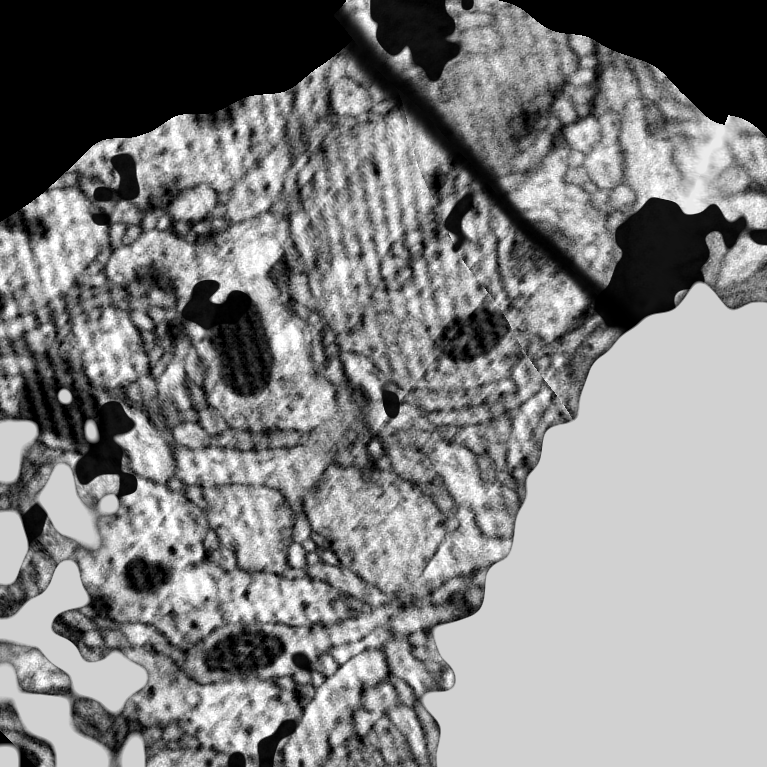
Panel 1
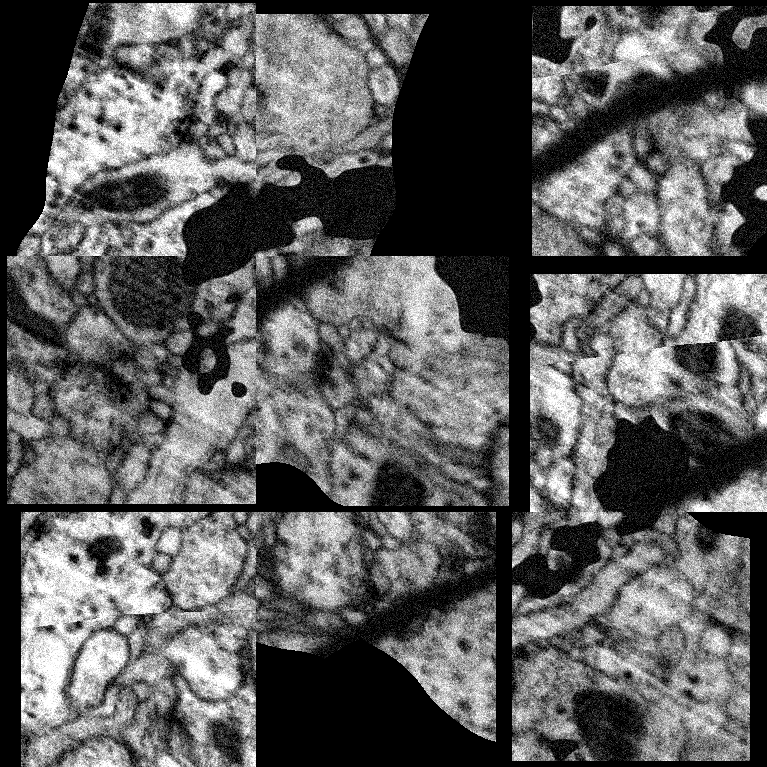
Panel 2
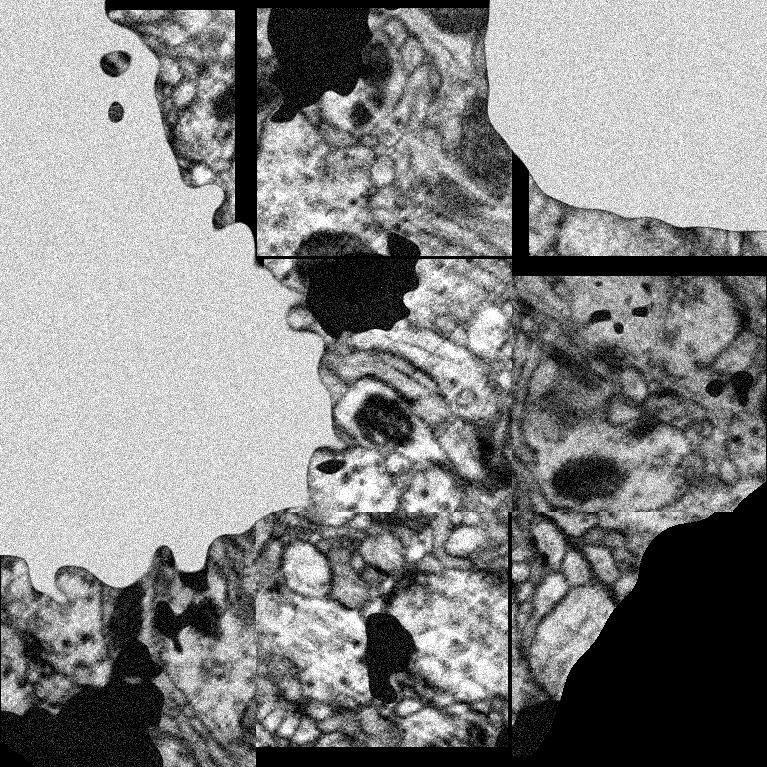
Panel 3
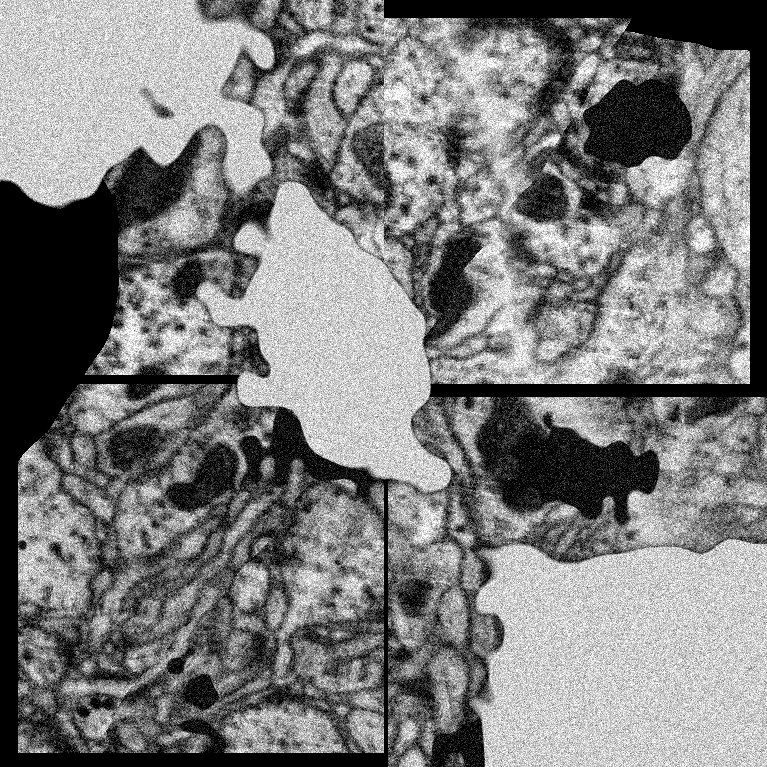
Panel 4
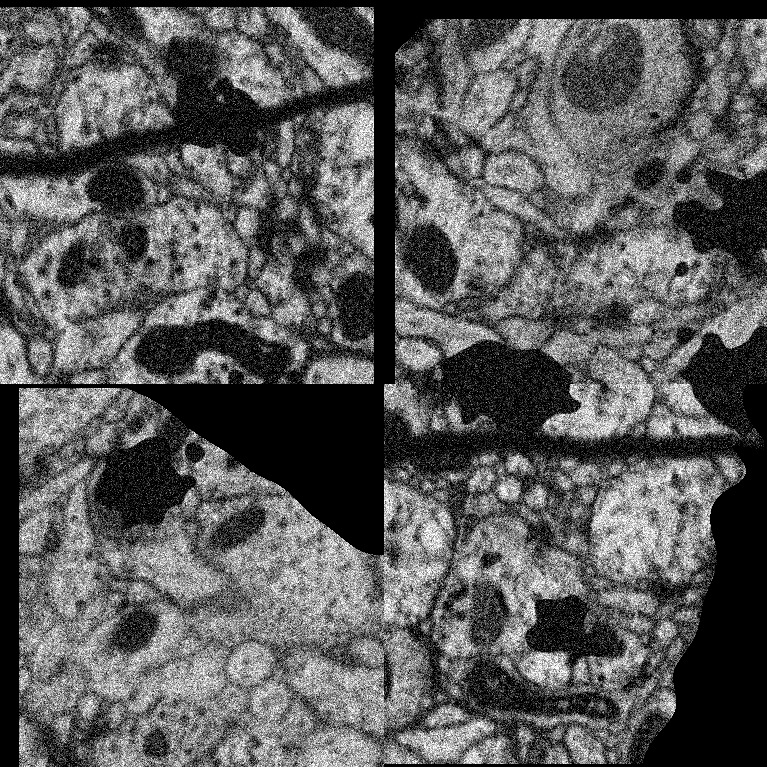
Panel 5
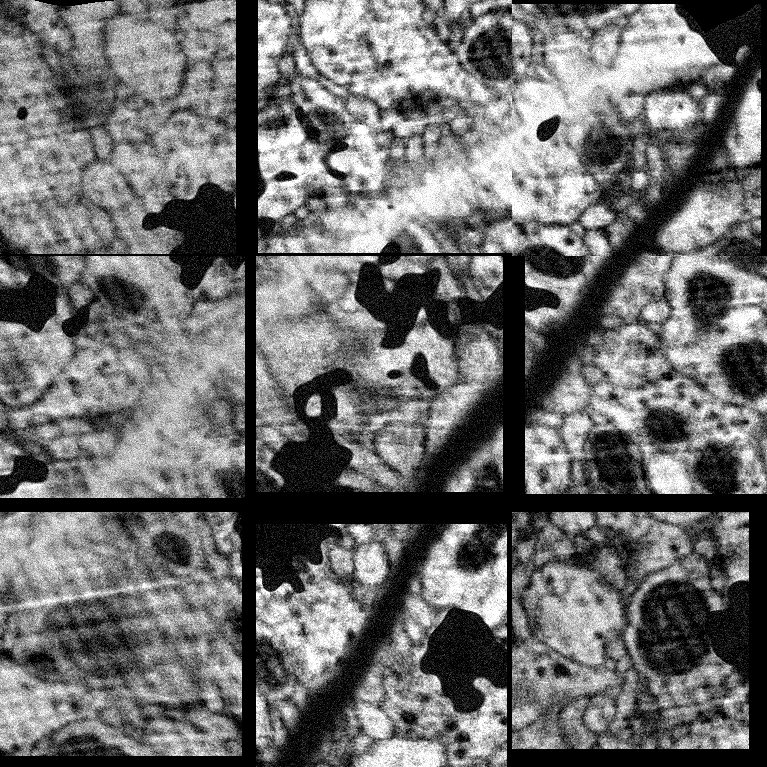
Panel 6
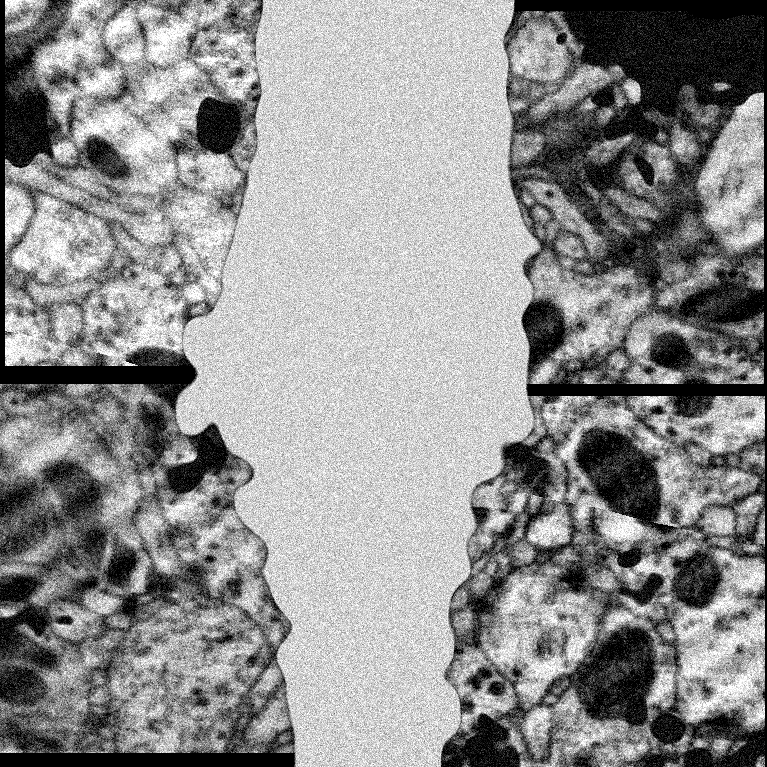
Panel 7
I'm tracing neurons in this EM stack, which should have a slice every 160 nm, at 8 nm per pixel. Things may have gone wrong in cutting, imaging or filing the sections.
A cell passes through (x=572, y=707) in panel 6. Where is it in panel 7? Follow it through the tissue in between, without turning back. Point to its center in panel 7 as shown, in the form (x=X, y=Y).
(x=545, y=623)

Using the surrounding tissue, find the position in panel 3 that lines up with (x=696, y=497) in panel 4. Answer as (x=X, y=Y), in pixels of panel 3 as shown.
(x=436, y=133)

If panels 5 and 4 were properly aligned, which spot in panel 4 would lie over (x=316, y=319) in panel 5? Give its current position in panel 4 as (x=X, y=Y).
(x=243, y=261)

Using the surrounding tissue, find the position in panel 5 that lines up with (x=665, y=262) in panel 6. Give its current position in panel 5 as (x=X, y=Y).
(x=291, y=332)

